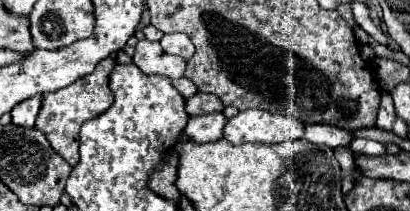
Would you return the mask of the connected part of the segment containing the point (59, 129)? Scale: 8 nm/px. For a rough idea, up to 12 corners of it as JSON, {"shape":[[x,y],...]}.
{"shape":[[114,59],[46,93],[36,127],[70,165],[82,123],[114,101]]}

